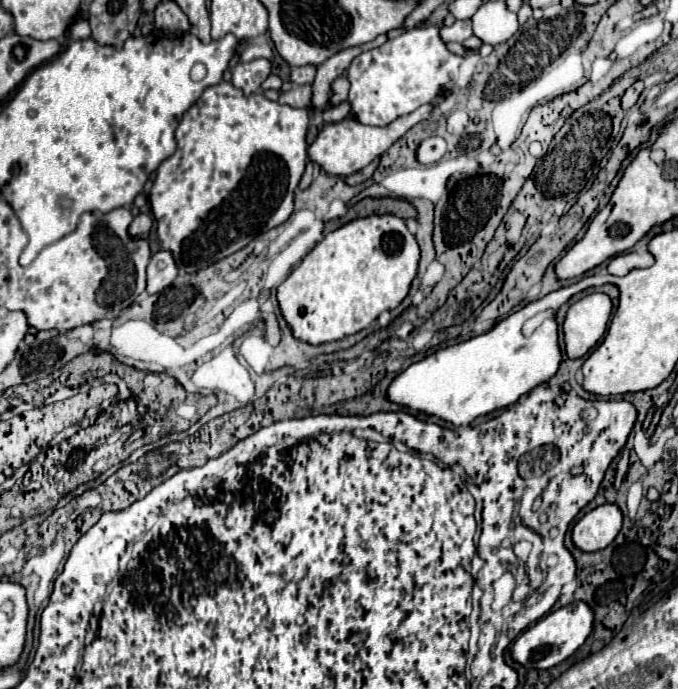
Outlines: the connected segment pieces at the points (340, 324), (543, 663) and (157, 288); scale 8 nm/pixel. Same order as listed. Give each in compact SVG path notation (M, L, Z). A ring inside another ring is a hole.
M371 215L323 237L299 267L279 285L277 301L285 321L303 343L339 341L369 327L383 311L395 309L417 275L419 245L403 219Z
M573 601L565 607L559 607L559 609L551 611L549 615L545 615L543 619L539 619L537 623L533 623L531 627L527 627L513 643L511 655L523 667L549 669L553 665L559 665L567 657L571 657L585 643L585 639L591 635L593 619L595 619L593 609L583 601Z
M159 251L151 257L149 267L147 267L147 293L155 295L161 293L163 289L167 289L173 279L177 277L177 267L175 261L171 257L171 253L167 251Z

